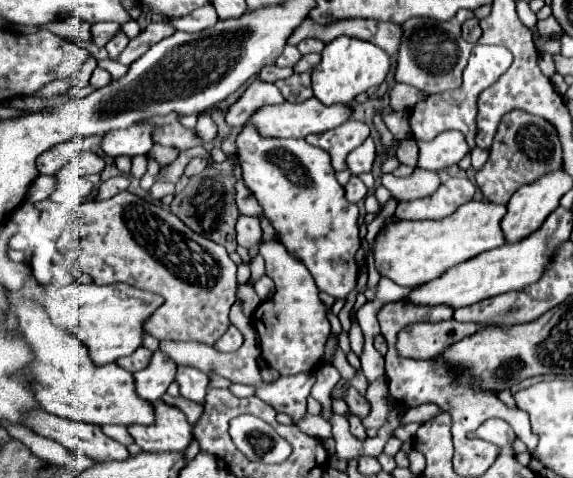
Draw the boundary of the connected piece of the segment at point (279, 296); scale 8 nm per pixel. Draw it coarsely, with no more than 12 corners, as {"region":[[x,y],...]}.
{"region":[[260,248],[276,292],[252,314],[282,376],[316,372],[330,336],[308,268]]}

